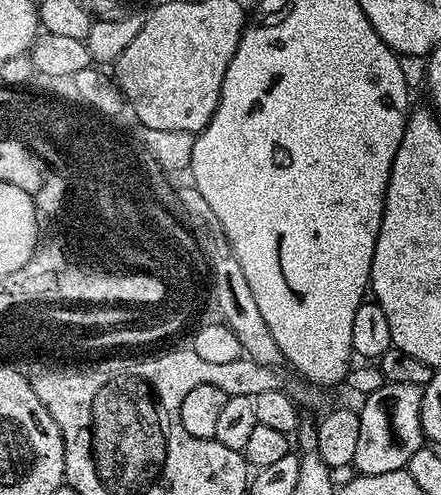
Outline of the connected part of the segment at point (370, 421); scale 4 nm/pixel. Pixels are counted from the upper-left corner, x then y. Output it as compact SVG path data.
M383 382L380 390L361 401L358 412L360 418L360 439L356 445L356 458L352 468L357 475L392 474L407 467L416 454L424 447L421 426L421 400L423 389L411 384L391 384Z

